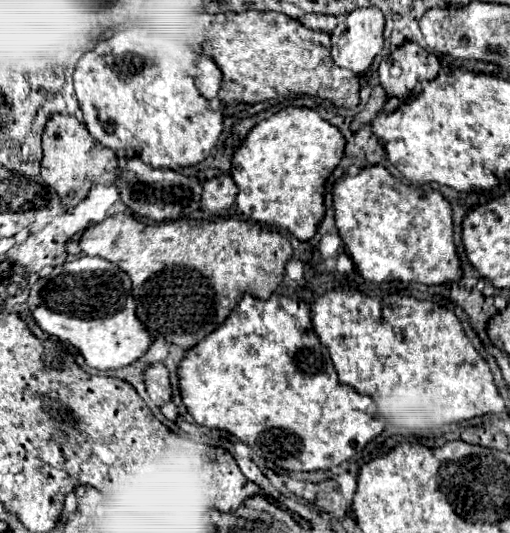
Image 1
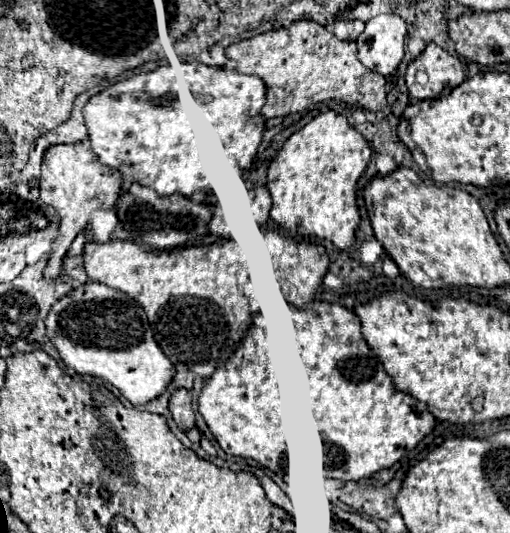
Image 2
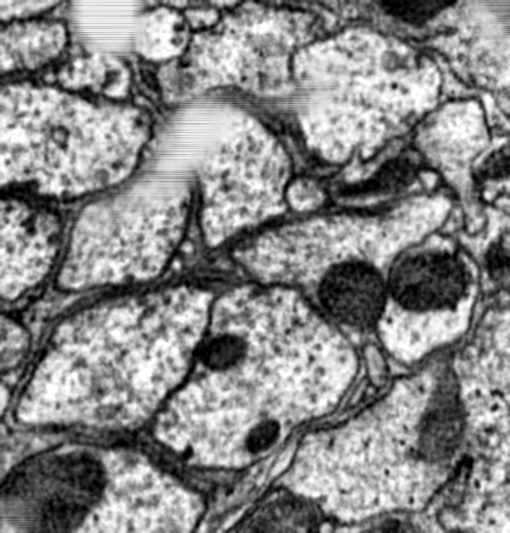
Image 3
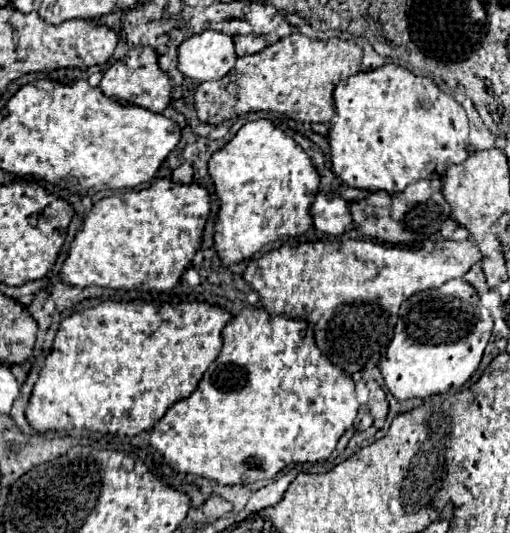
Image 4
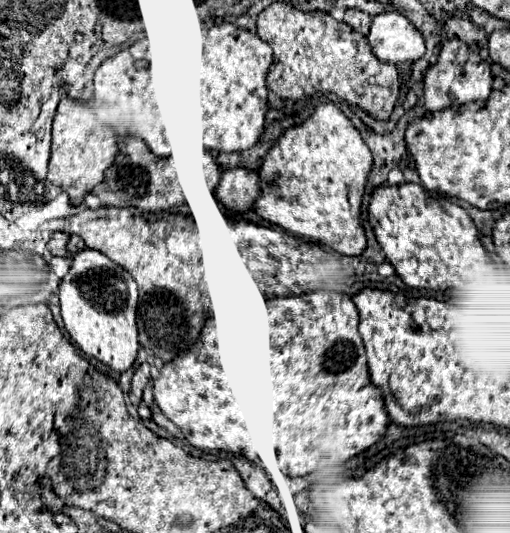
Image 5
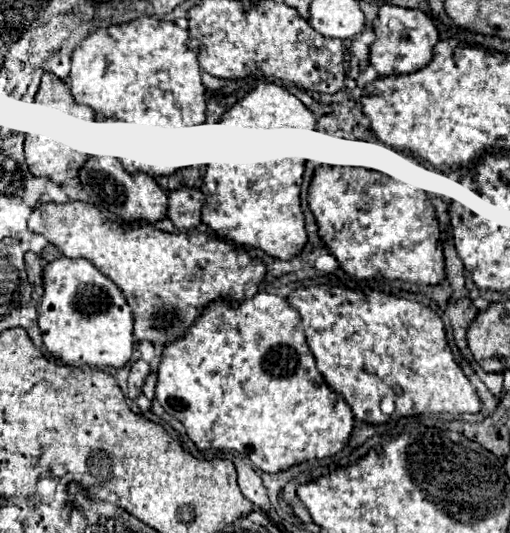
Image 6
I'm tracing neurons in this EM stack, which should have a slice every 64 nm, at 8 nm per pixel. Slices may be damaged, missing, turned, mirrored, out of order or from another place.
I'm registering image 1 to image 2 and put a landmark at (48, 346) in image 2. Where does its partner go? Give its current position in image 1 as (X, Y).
(23, 312)

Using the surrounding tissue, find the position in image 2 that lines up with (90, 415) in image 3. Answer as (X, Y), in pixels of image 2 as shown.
(487, 405)

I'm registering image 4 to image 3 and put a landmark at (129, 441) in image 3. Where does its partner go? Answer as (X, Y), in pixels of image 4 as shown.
(125, 449)

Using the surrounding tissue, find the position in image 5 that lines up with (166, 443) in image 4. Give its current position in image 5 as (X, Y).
(371, 438)

